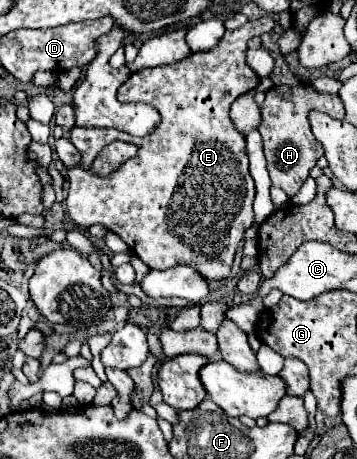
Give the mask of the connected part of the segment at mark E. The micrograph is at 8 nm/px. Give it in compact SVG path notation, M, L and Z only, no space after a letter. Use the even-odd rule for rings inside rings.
M271 18L249 20L245 26L233 32L227 30L227 34L213 50L189 54L175 64L133 72L129 80L119 88L117 98L119 102L127 104L143 102L157 108L157 112L161 114L161 124L149 136L137 138L115 128L73 128L69 140L81 152L81 162L67 170L71 186L65 198L65 206L71 220L81 228L101 224L107 230L115 232L149 268L165 270L177 264L187 264L201 276L205 276L209 284L229 278L235 250L243 240L245 230L253 224L251 206L255 200L255 182L249 174L245 136L241 136L233 128L229 108L233 100L257 88L259 84L259 76L245 62L247 40L257 36L255 32L267 32L273 26L275 22ZM113 140L137 144L139 152L109 176L99 176L91 170L91 164L97 154Z

